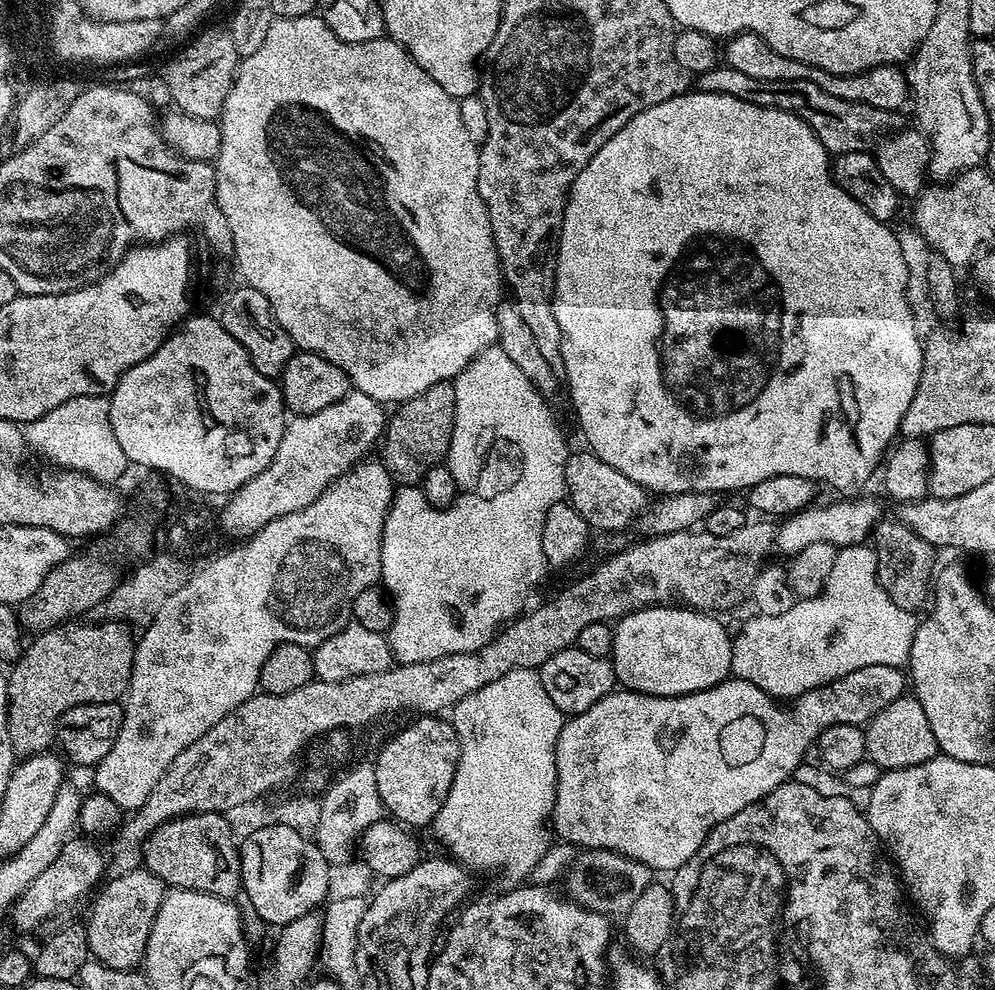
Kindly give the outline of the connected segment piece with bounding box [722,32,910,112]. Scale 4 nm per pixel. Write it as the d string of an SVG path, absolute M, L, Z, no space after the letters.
M740 32L725 44L728 45L725 48L723 45L722 48L723 63L727 67L739 70L741 74L746 74L749 78L759 78L762 82L794 82L795 80L814 82L814 86L826 90L826 94L834 94L834 98L846 98L846 102L859 102L887 112L903 109L905 107L903 104L907 105L910 100L909 77L903 67L895 64L871 68L859 72L856 76L839 76L798 62L794 58L786 58L778 54L778 50L770 50L770 46L763 38L753 32Z

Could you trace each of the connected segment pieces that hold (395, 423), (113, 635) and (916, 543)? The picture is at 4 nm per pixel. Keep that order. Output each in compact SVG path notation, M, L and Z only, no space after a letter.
M438 382L430 390L422 390L405 404L395 405L396 412L387 417L382 448L382 462L393 481L400 486L416 486L423 481L427 472L441 463L448 455L448 447L454 434L454 386L451 382Z
M107 620L101 624L69 622L48 632L41 632L36 640L20 653L20 659L11 665L8 677L8 729L12 751L17 757L36 756L53 747L56 723L66 710L83 704L114 704L127 693L132 663L136 653L137 637L127 623Z
M881 519L874 529L874 547L878 558L876 577L882 590L890 594L890 602L894 602L894 606L902 606L902 610L916 614L924 603L929 603L930 585L934 580L932 563L935 562L938 552L931 544L918 538L912 528L892 520Z

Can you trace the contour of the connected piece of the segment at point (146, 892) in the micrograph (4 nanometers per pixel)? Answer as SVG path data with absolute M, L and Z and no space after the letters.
M143 866L132 873L111 877L95 893L96 901L92 904L92 913L88 916L88 924L86 923L91 959L106 966L114 966L114 970L139 969L150 930L154 926L154 918L158 918L158 910L164 901L165 891L164 880Z

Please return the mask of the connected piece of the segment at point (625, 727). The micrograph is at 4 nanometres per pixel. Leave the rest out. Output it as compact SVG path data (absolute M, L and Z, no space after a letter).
M862 666L862 670L854 670L850 674L834 678L834 682L826 682L787 702L781 702L777 697L766 694L750 682L735 678L723 680L721 684L716 684L713 688L685 696L647 696L641 692L614 690L610 694L598 698L598 702L594 702L594 706L590 706L590 710L569 715L564 721L556 743L556 797L552 807L550 827L563 843L575 845L580 850L590 848L614 850L626 858L634 858L638 862L642 862L647 868L651 868L653 873L675 873L677 868L690 862L690 858L694 858L698 854L698 850L706 842L709 834L716 829L717 824L738 814L738 810L746 810L746 806L766 798L766 794L770 794L778 786L793 779L796 768L803 762L807 747L817 743L820 735L830 726L839 724L867 726L874 718L874 714L886 710L886 706L890 706L890 702L905 695L905 692L905 669L894 666Z

